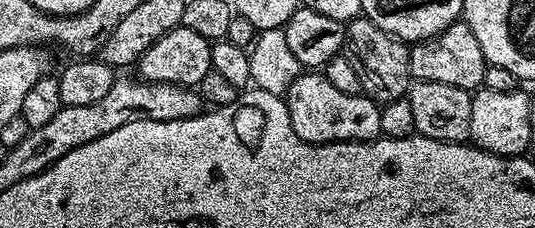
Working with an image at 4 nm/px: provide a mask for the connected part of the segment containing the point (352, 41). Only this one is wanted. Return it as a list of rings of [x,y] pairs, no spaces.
[[[359,17],[346,23],[346,60],[352,64],[356,77],[360,77],[362,94],[381,105],[407,98],[410,84],[410,47],[395,35],[388,34],[371,19]]]

